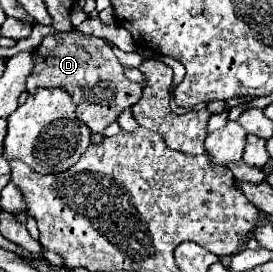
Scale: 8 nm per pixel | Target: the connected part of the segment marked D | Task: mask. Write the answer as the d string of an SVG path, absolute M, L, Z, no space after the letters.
M78 30L46 36L34 50L34 62L34 74L26 80L28 92L50 86L64 88L74 98L78 118L92 132L102 132L106 126L118 120L124 108L134 106L142 98L142 86L124 76L122 64L102 38L86 36Z

